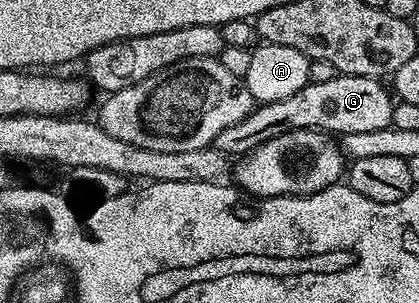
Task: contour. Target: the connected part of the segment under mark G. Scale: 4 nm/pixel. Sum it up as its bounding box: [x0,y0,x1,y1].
[213,75,396,155]

